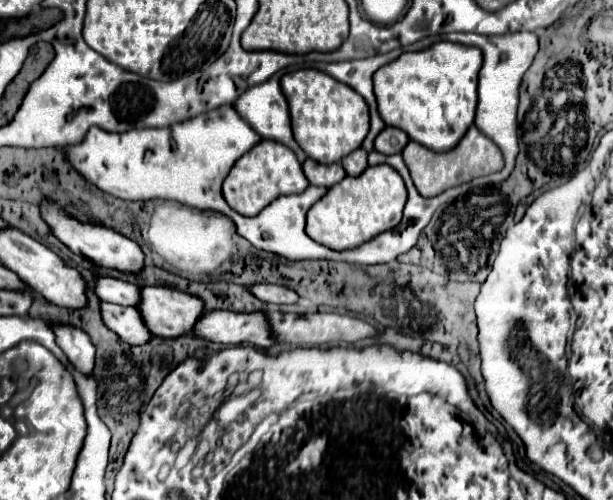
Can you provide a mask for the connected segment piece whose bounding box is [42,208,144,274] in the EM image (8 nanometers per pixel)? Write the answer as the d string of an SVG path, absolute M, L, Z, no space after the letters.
M52 208L52 210L46 210L42 212L42 218L48 222L48 226L52 228L54 236L64 242L74 254L80 254L88 260L92 260L96 266L104 266L104 268L112 268L112 270L120 270L120 272L140 272L144 268L144 252L142 248L122 236L120 232L112 230L112 228L106 228L106 226L100 226L100 224L88 224L88 222L78 222L70 216L66 216L60 208Z

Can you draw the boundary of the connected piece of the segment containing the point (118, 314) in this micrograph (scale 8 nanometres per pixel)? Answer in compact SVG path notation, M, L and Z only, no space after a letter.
M100 302L100 314L106 328L110 328L128 344L144 344L144 340L152 338L152 334L140 320L140 312L136 312L136 308L132 306Z

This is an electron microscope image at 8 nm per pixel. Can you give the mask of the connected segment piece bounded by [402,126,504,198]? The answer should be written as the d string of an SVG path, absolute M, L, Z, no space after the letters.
M472 126L466 132L466 136L460 140L460 144L450 152L434 152L434 150L428 150L426 146L422 146L422 144L410 140L406 144L406 148L402 150L402 156L404 156L404 162L410 170L410 176L414 180L416 190L424 198L438 196L440 192L444 192L448 188L454 188L458 184L470 182L478 176L500 172L502 166L504 166L504 158L502 158L500 148L492 140L488 140L476 126Z

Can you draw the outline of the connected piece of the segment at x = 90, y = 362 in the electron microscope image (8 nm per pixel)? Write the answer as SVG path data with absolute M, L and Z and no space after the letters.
M48 322L48 326L54 330L56 342L64 350L68 360L80 372L90 374L92 368L94 368L94 346L92 346L88 334L84 330L80 330L80 328L66 326L66 324L52 324L52 322Z

